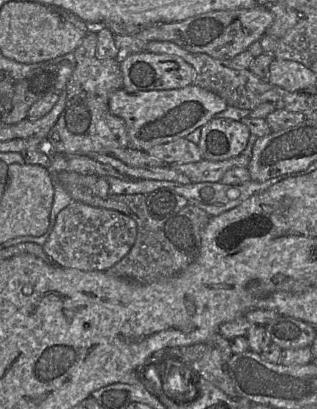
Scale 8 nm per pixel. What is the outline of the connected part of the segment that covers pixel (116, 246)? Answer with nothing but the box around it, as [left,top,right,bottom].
[42,201,136,271]

